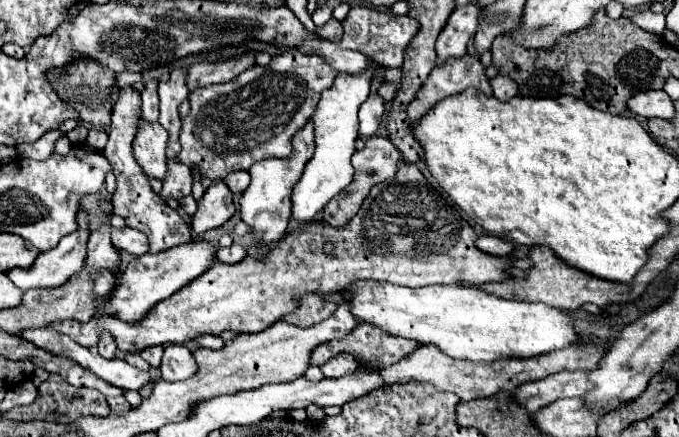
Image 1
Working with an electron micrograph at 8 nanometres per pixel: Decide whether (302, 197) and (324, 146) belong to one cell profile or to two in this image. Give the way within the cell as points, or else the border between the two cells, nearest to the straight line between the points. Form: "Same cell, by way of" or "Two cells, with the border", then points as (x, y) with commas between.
Same cell, by way of (321, 173)

